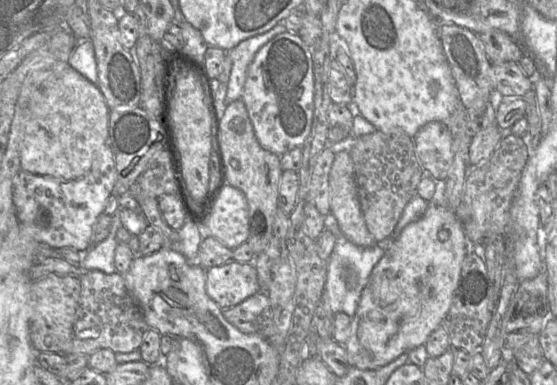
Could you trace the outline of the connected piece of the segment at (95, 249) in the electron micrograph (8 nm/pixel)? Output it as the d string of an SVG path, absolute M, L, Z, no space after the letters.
M119 211L112 216L111 228L108 236L96 245L92 245L85 257L81 260L80 265L84 271L99 270L106 274L116 273L114 264L114 252L117 246L116 232L122 225L119 217Z

